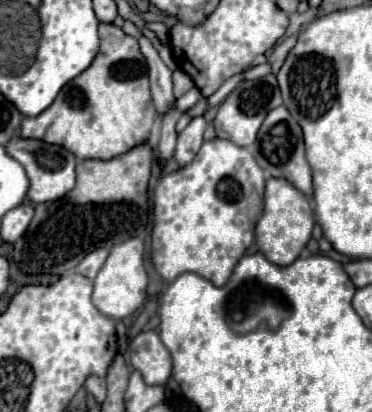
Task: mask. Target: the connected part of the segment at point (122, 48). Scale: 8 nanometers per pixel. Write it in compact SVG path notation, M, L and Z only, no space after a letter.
M100 23L98 33L100 53L94 63L78 75L78 79L62 87L42 115L24 117L20 129L24 139L42 139L66 147L78 159L112 159L148 141L154 123L154 103L148 85L146 57L138 47L138 39L110 23Z

